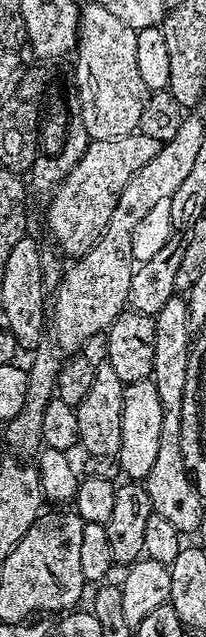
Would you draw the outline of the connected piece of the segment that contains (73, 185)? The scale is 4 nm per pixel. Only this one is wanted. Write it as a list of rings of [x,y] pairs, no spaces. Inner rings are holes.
[[[140,130],[129,136],[89,141],[78,164],[49,200],[53,200],[49,204],[49,228],[57,239],[56,247],[66,257],[83,256],[95,246],[95,242],[99,242],[103,230],[107,230],[107,222],[111,222],[111,213],[115,210],[115,202],[119,202],[119,194],[123,194],[123,186],[127,186],[135,170],[147,166],[147,162],[159,154],[161,146],[162,141],[147,138]]]

